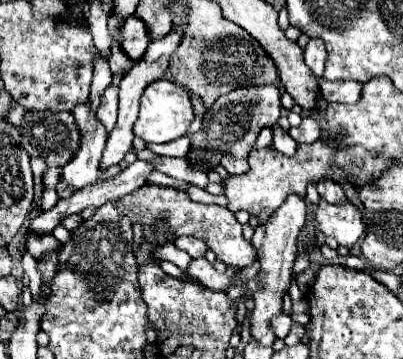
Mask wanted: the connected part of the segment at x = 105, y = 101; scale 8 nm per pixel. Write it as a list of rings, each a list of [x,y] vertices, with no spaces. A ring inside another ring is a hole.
[[[110,83],[108,89],[100,97],[96,117],[106,125],[106,131],[112,131],[116,123],[116,115],[118,115],[118,87]]]

